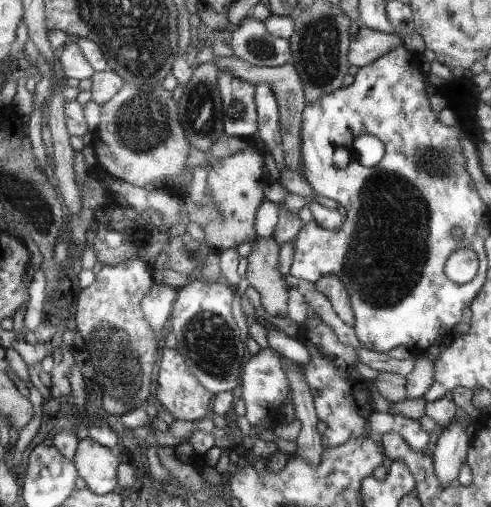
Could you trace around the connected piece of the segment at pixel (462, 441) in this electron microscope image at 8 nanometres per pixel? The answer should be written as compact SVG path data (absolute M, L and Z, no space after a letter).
M460 420L454 421L448 429L440 431L440 435L437 435L435 447L431 456L432 469L436 479L439 481L439 485L444 487L455 481L458 477L458 469L460 465L466 460L467 449L469 448L469 439L462 430L462 423Z

